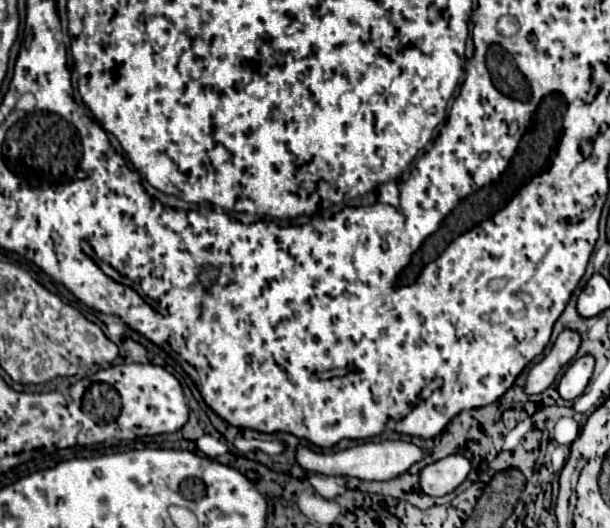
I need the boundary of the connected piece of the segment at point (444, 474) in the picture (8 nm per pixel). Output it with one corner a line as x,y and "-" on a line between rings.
463,455
443,457
419,471
419,487
425,495
443,497
457,489
465,481
469,471
471,463

